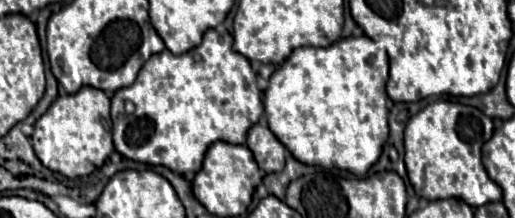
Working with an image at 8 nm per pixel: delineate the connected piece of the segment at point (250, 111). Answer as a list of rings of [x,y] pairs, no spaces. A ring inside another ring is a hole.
[[[208,30],[204,34],[204,42],[190,52],[176,56],[170,50],[164,50],[146,60],[136,82],[128,88],[120,88],[112,96],[114,148],[134,162],[148,166],[166,166],[176,174],[192,180],[194,174],[202,168],[202,160],[210,144],[246,144],[246,130],[250,130],[250,126],[260,120],[264,106],[262,92],[256,86],[256,72],[252,70],[250,62],[242,58],[242,54],[234,52],[232,42],[234,40],[228,32]],[[128,102],[134,106],[132,112],[126,110]]]

